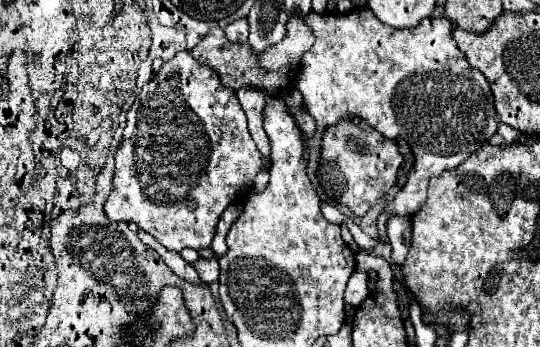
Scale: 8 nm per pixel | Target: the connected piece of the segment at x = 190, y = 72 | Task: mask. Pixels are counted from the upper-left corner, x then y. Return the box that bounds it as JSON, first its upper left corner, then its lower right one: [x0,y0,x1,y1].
[104,50,264,252]

